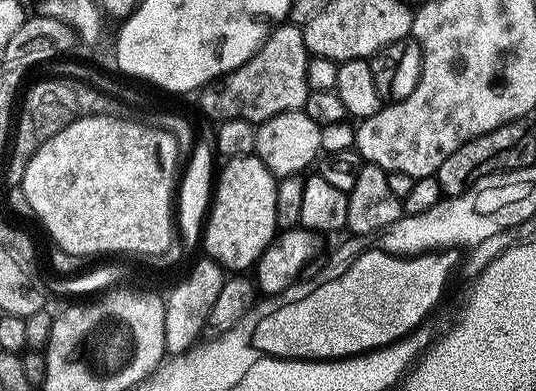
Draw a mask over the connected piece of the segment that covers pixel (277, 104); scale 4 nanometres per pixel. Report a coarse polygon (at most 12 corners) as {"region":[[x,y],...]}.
{"region":[[300,26],[274,27],[205,99],[213,121],[260,125],[302,110]]}

